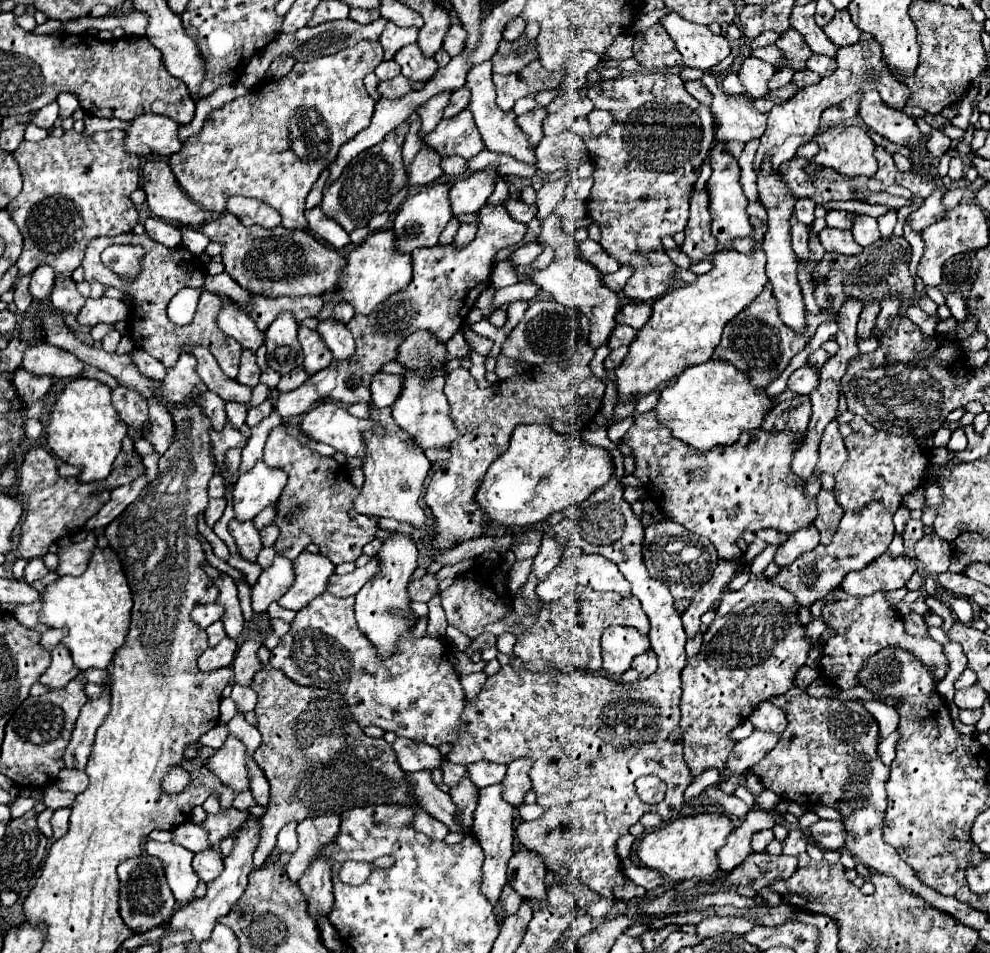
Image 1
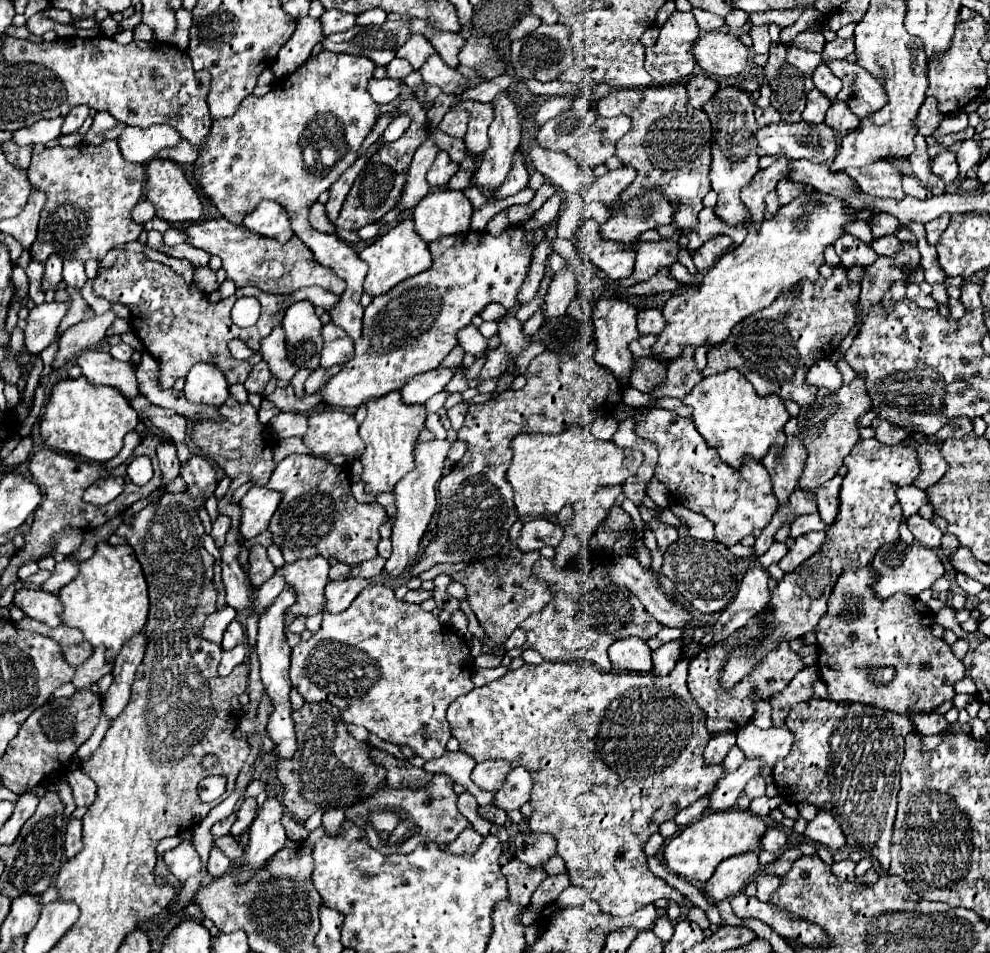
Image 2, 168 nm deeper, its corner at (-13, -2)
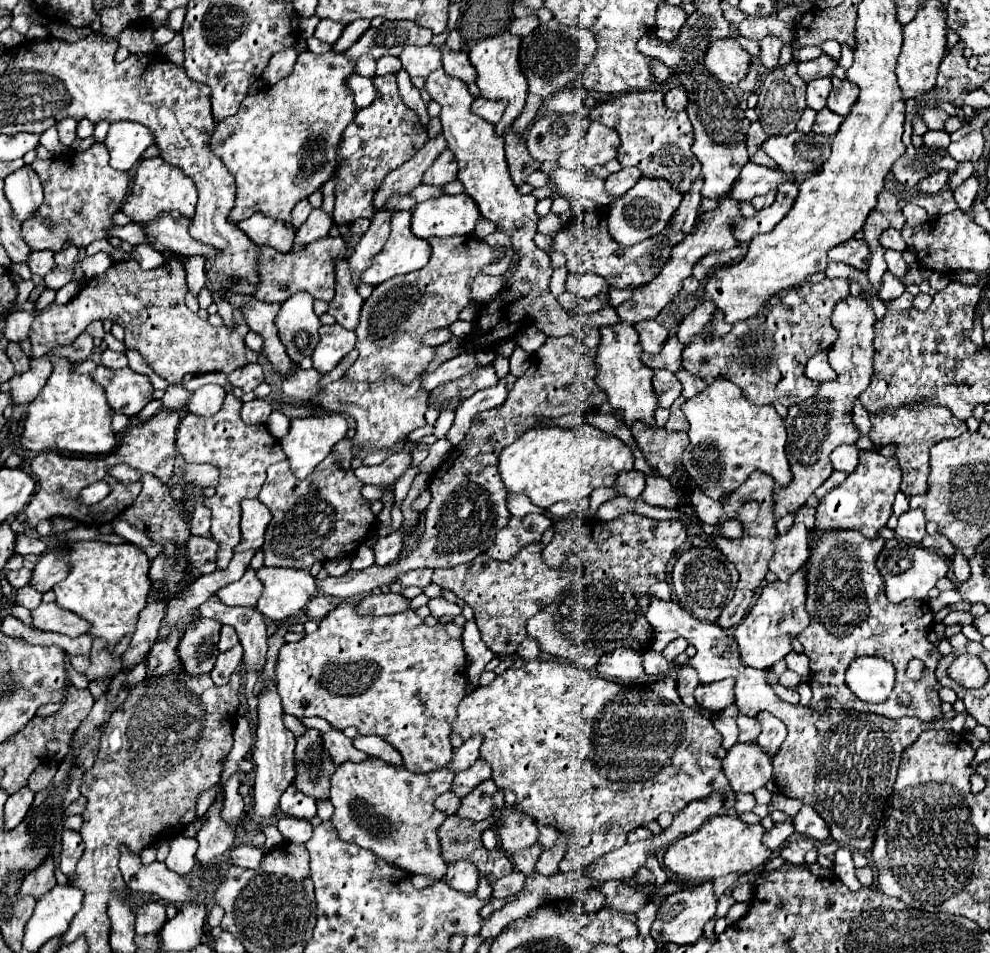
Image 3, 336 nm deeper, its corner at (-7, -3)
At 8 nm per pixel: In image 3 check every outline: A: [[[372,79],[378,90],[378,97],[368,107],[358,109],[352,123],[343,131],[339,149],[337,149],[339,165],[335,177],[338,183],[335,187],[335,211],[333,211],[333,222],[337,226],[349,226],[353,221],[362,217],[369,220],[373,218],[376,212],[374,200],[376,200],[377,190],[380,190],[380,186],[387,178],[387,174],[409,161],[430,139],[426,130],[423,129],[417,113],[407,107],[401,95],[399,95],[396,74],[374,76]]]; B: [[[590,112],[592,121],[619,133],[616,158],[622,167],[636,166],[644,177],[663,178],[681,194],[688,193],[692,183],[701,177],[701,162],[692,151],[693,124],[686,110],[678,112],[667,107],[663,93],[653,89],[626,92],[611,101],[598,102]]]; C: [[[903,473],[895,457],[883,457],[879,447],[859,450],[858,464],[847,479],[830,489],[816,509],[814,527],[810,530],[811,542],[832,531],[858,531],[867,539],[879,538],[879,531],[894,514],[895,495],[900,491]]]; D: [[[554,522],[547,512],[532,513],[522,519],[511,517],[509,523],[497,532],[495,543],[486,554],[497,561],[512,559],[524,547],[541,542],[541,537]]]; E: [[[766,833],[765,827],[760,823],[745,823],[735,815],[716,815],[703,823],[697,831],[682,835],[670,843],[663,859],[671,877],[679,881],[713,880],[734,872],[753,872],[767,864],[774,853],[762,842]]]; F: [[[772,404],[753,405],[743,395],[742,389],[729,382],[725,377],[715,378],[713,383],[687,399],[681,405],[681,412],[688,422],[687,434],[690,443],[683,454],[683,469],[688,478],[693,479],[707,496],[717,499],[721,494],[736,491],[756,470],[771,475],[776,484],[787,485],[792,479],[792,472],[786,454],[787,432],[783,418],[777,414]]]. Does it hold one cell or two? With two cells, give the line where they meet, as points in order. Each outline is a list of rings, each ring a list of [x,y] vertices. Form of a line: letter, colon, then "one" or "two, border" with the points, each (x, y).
A: one
B: one
C: one
D: one
E: one
F: one

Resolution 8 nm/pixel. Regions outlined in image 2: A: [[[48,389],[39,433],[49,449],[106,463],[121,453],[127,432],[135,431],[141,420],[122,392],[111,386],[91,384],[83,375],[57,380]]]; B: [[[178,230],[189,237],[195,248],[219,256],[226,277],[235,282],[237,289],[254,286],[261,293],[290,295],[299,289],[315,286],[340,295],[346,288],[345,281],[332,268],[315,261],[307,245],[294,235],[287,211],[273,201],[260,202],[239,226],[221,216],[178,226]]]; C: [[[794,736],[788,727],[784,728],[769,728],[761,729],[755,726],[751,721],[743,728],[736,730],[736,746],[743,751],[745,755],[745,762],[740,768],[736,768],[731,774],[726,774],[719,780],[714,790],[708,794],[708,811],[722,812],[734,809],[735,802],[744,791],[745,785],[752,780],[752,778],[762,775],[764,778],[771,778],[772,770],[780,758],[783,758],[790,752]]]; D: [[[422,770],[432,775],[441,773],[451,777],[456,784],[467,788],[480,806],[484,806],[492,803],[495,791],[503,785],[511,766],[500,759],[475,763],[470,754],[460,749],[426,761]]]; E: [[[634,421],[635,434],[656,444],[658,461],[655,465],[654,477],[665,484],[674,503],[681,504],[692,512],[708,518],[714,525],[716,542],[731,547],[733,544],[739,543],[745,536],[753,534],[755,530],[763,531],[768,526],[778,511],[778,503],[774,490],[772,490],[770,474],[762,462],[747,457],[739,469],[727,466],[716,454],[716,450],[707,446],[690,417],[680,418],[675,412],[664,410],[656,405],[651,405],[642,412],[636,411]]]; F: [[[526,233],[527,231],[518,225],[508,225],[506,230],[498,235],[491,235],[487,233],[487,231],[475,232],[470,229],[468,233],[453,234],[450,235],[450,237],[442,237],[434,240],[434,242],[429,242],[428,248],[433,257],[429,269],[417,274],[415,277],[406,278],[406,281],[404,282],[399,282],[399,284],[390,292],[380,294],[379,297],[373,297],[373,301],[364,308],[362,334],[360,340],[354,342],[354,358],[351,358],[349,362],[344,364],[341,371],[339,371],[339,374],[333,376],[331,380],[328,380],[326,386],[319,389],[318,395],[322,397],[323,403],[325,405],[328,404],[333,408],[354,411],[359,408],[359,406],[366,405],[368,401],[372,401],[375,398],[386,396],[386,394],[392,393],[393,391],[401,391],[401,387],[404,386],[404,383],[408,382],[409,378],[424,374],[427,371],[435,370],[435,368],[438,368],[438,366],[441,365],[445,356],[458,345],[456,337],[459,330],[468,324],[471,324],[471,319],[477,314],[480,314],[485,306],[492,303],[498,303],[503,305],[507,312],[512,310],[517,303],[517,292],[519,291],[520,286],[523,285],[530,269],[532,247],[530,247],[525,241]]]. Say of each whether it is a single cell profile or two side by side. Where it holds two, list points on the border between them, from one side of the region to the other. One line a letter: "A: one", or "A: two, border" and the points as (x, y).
A: one
B: two, border (242, 225), (261, 235), (274, 237), (280, 242), (285, 242), (293, 234)
C: two, border (745, 759), (756, 758), (761, 763), (760, 774)
D: two, border (476, 763), (470, 773), (470, 778), (482, 789), (493, 793)
E: one
F: one

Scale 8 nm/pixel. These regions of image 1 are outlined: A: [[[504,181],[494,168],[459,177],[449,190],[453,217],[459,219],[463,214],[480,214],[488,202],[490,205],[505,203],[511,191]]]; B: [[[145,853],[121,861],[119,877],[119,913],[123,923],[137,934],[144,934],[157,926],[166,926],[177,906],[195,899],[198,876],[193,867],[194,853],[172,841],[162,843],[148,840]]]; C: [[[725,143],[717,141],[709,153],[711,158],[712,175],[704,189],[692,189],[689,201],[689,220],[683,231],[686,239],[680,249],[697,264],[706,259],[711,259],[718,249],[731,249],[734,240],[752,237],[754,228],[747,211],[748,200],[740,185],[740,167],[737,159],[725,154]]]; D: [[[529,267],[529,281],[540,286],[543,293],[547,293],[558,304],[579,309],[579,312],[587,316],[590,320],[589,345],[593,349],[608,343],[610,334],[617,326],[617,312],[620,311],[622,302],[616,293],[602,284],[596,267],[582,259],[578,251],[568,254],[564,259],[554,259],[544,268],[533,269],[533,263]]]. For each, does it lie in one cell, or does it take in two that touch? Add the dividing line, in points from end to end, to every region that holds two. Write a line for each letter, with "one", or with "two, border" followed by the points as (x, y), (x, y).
A: two, border (497, 175), (493, 180), (493, 190), (488, 201)
B: two, border (146, 853), (155, 855), (162, 862), (165, 880), (177, 905)
C: two, border (707, 186), (710, 233), (720, 247)
D: one

